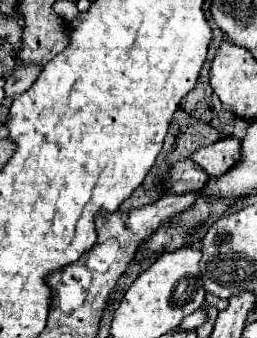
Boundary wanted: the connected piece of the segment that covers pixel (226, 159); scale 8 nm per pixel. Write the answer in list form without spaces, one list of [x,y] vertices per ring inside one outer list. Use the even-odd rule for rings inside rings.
[[[236,136],[222,138],[192,154],[192,160],[200,164],[212,178],[226,174],[228,168],[236,164],[236,158],[240,158],[240,140]]]

